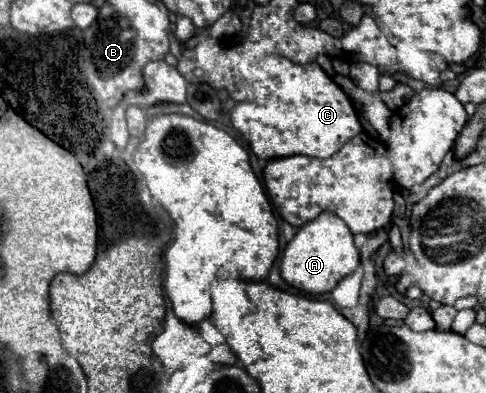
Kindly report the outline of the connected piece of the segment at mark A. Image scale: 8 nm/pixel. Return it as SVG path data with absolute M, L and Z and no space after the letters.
M320 213L314 221L308 221L304 227L298 229L296 237L288 243L288 247L282 253L280 261L280 275L291 287L308 295L318 296L332 291L344 277L348 277L360 263L358 249L354 247L352 233L344 225L344 221L334 213Z

